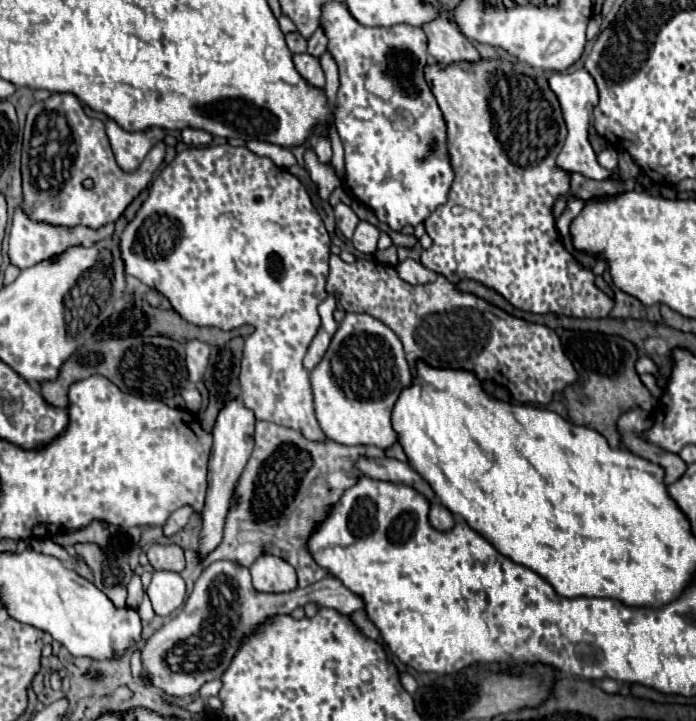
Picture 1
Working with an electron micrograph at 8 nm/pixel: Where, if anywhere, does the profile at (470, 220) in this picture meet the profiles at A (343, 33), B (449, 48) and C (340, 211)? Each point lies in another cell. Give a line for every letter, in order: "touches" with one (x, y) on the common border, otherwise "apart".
A: touches (446, 140)
B: touches (456, 64)
C: apart

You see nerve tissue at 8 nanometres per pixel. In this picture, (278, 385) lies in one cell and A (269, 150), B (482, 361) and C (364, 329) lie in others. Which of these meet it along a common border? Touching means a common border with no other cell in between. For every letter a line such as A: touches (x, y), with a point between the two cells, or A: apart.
A: touches (266, 157)
B: touches (327, 275)
C: touches (314, 407)

